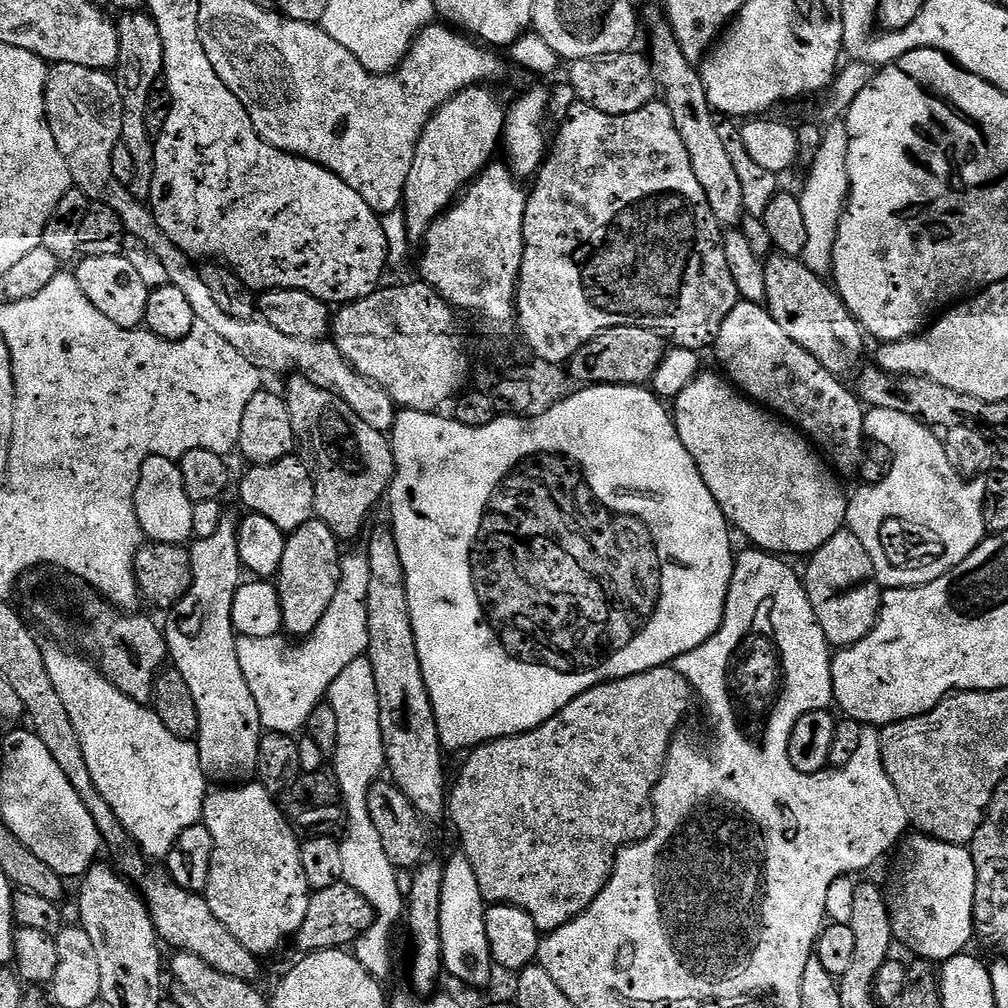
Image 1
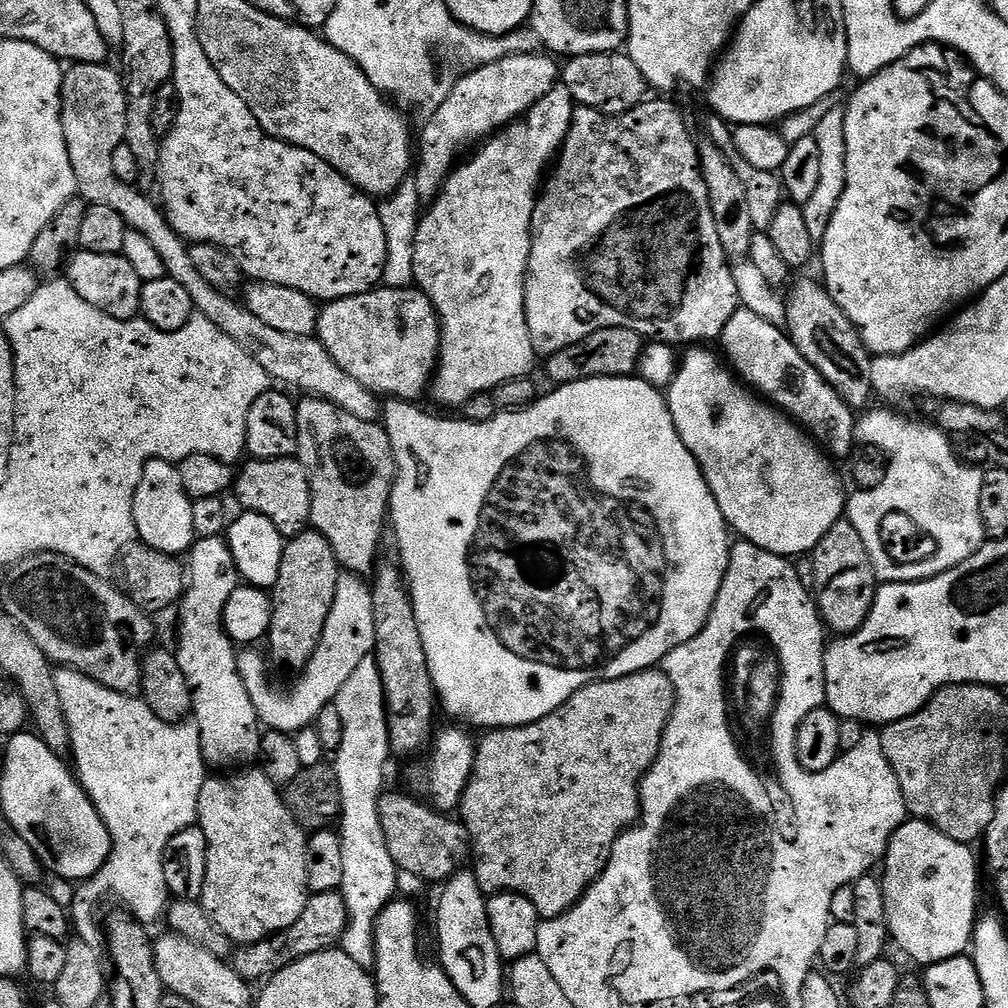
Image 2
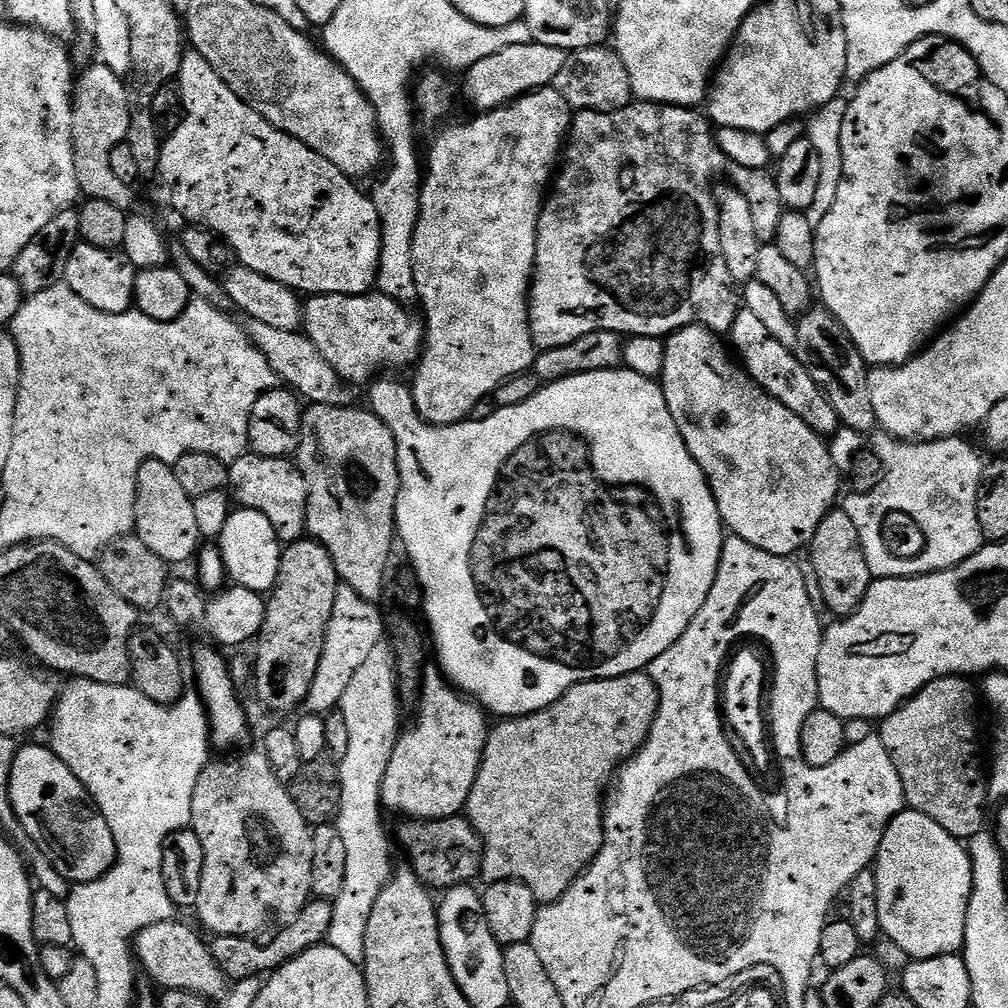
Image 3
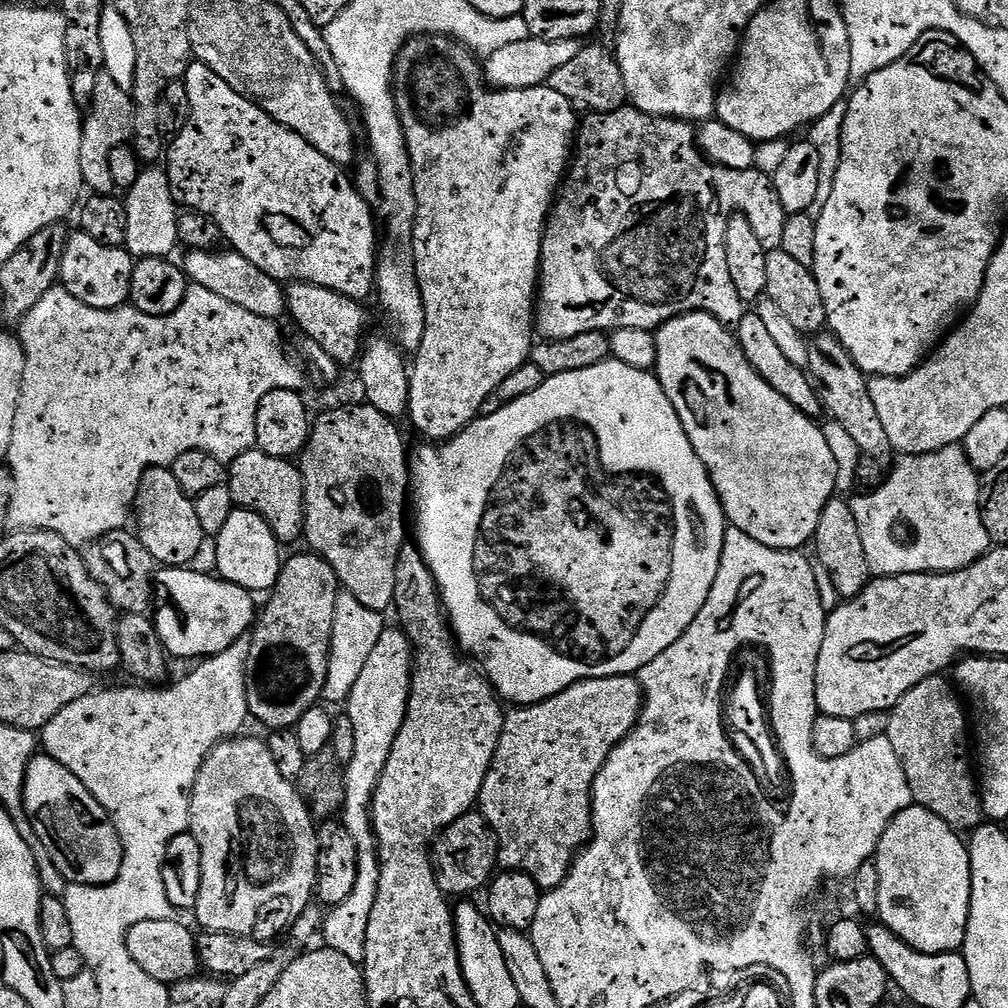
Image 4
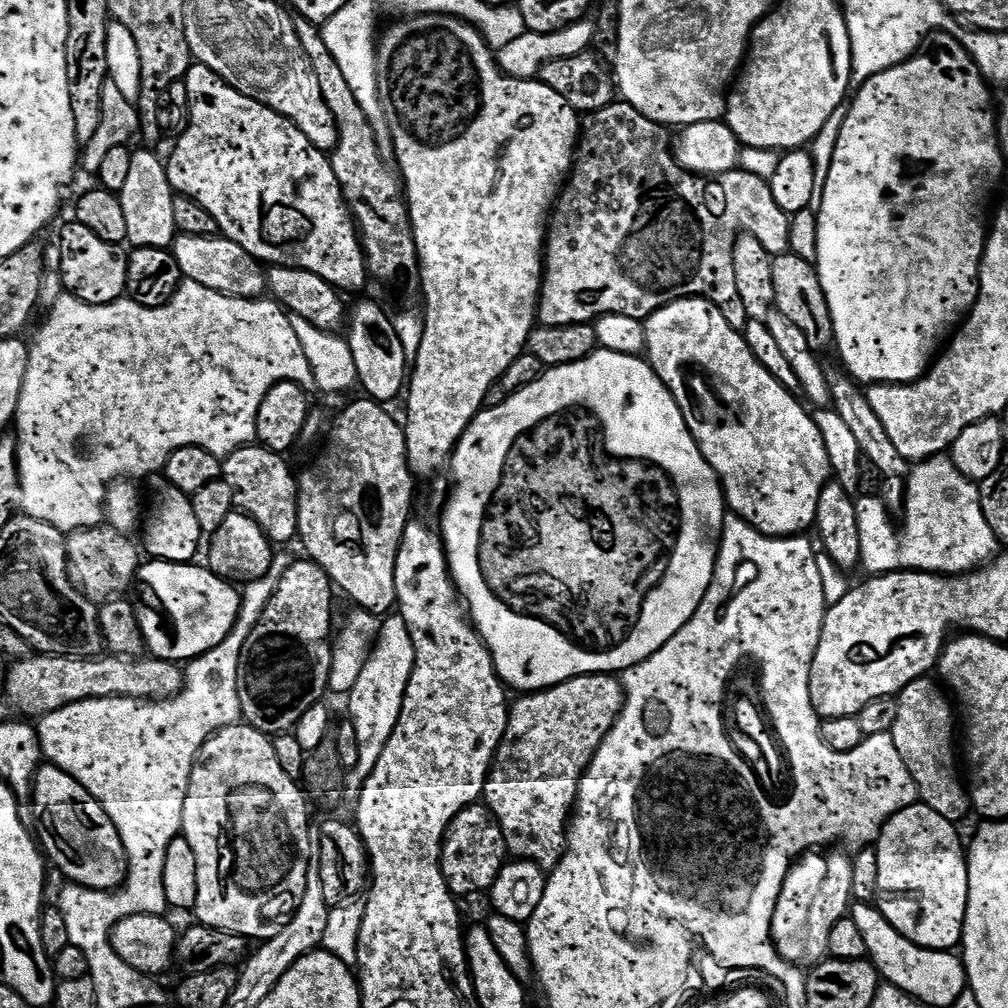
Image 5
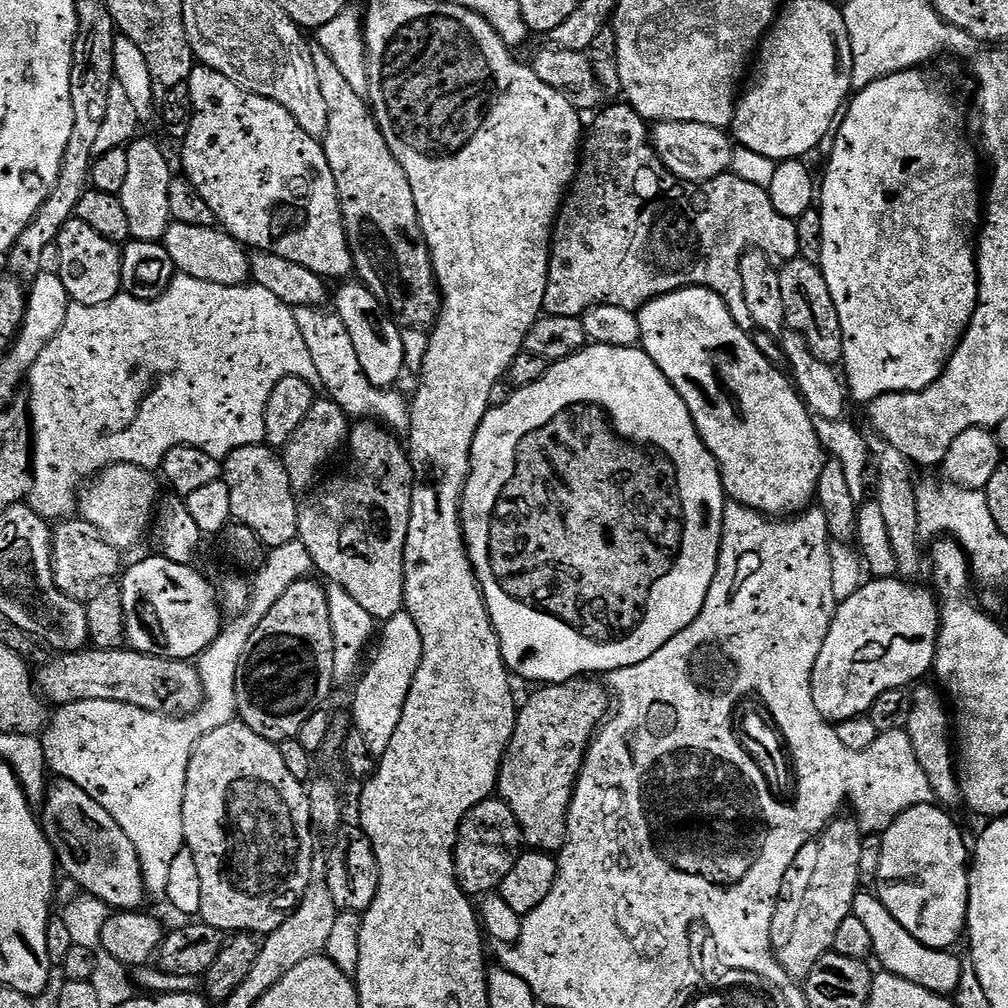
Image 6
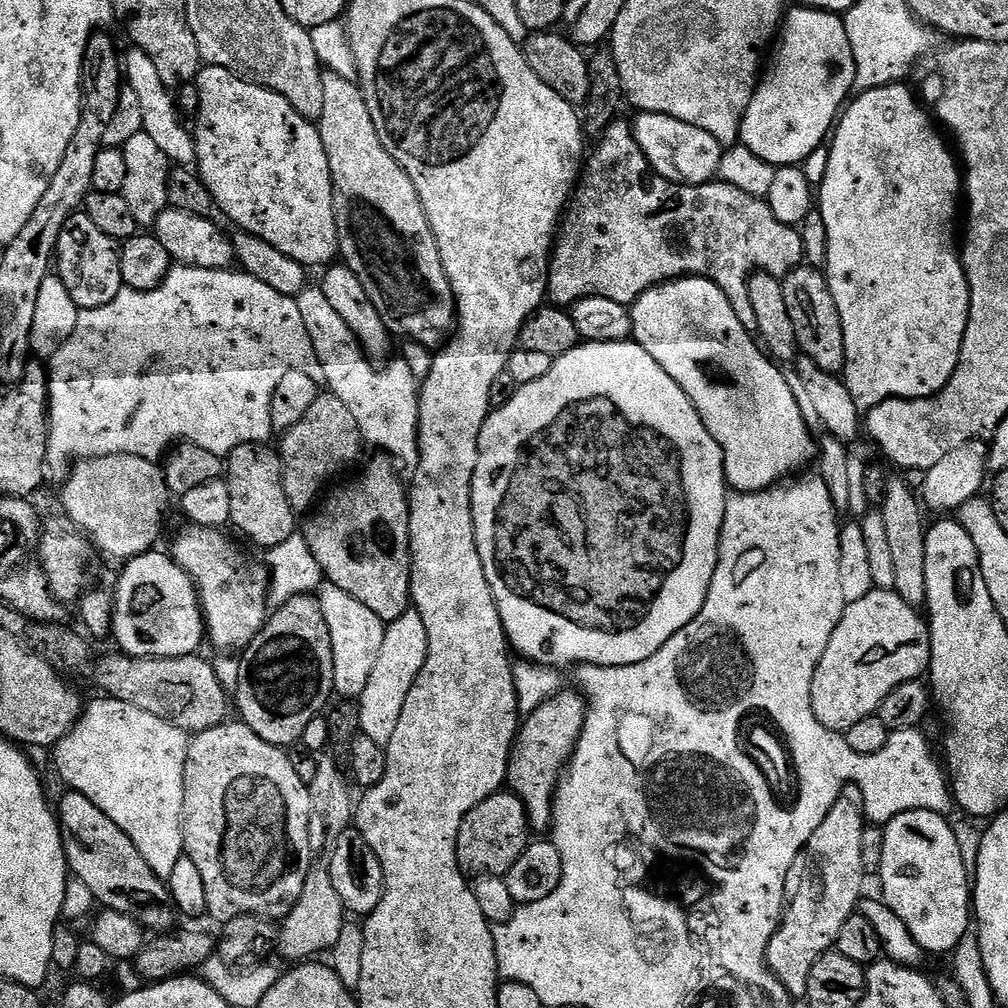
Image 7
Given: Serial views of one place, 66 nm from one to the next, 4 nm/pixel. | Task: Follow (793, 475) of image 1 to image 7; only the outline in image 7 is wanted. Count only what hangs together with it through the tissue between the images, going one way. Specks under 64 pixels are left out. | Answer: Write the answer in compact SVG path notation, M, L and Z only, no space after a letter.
M681 276L678 280L667 280L665 284L644 291L635 304L631 305L630 311L632 314L631 339L640 344L642 350L646 350L646 354L650 354L650 358L654 358L654 362L658 362L658 366L662 366L662 370L666 370L666 374L670 374L670 378L678 382L678 386L682 386L694 410L698 410L710 438L714 438L714 442L718 444L724 455L724 479L727 480L729 489L736 492L765 492L767 488L773 488L776 484L787 481L793 474L799 473L803 469L800 467L811 456L813 459L814 436L812 438L808 433L809 421L804 419L802 410L794 398L794 390L790 390L787 375L776 369L779 367L769 359L765 349L754 339L753 333L744 328L742 322L738 322L738 314L734 314L734 306L730 306L730 298L726 298L726 294L713 280L709 280L707 276Z

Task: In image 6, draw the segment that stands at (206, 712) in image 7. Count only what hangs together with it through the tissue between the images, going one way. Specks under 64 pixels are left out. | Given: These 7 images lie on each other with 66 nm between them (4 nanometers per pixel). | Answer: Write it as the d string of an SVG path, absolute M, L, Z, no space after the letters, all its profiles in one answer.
M91 646L78 652L65 652L56 659L60 660L49 659L34 676L34 683L41 697L52 706L63 706L87 700L126 702L126 706L138 706L147 712L183 718L198 710L204 701L204 686L197 665L187 660L151 656L145 652L133 652L127 647L102 650Z

